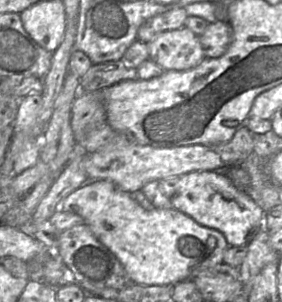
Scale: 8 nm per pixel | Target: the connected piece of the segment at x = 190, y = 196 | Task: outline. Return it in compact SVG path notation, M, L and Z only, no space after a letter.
M197 171L159 180L159 188L172 207L198 224L221 232L228 246L246 245L263 228L264 211L239 190L223 171Z

